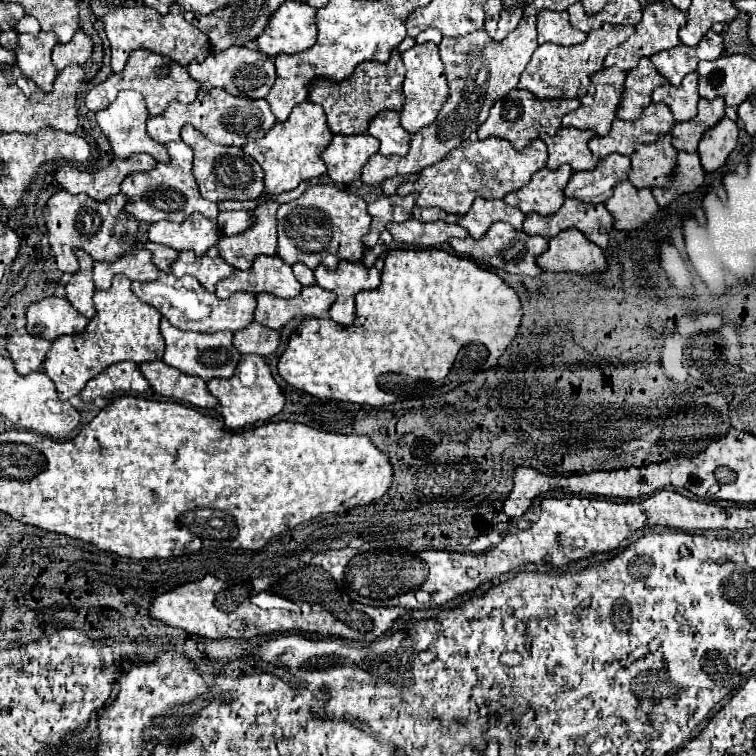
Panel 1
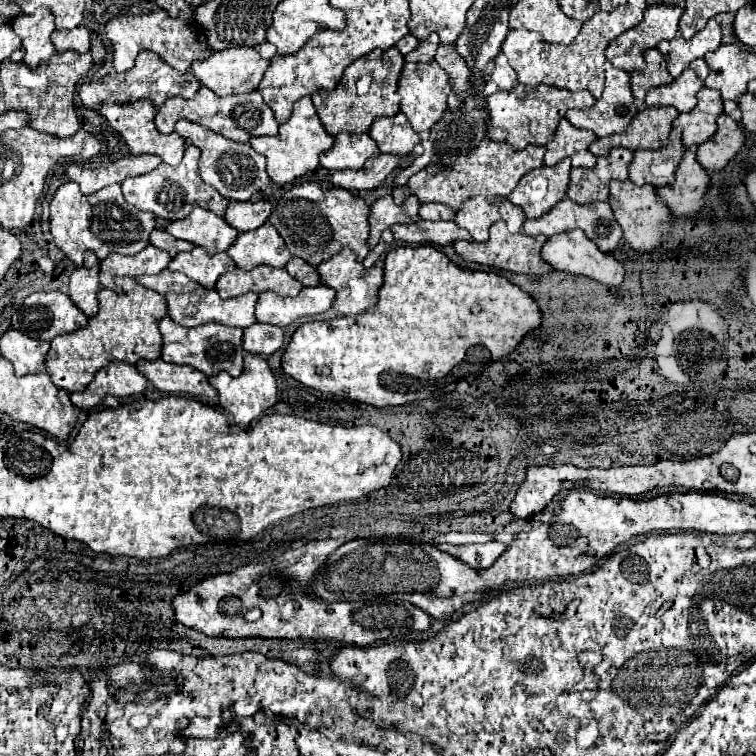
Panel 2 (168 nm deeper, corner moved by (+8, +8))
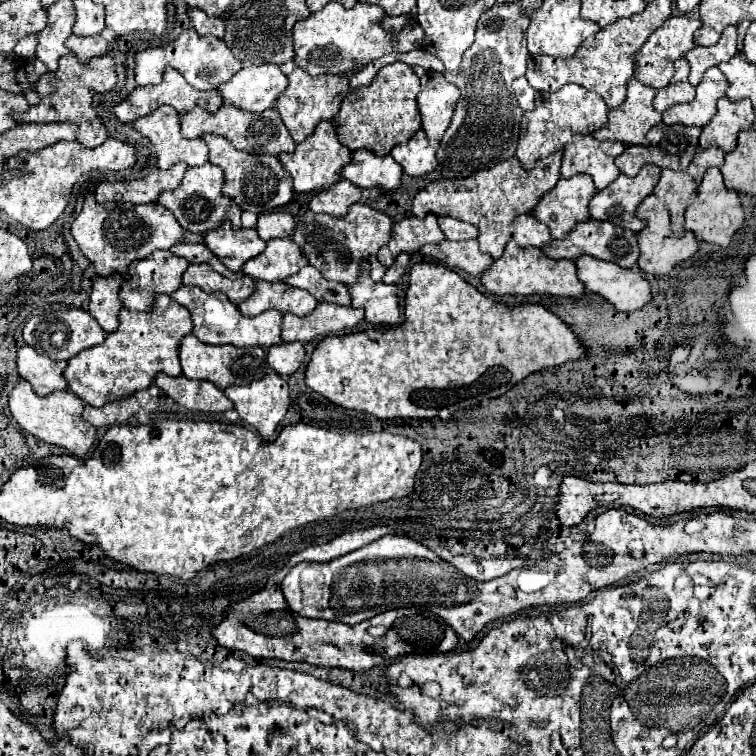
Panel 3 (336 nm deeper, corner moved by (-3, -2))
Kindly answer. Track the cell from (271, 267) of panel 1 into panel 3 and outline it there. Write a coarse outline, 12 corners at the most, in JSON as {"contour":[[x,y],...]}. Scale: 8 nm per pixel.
{"contour":[[258,282],[238,310],[306,316],[318,300],[286,282]]}

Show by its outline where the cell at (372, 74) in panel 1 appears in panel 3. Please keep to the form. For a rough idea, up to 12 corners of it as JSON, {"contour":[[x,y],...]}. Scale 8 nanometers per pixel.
{"contour":[[380,68],[334,116],[340,144],[386,156],[420,130],[420,80]]}

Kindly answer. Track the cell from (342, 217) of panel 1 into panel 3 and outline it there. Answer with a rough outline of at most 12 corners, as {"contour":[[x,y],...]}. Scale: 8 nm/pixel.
{"contour":[[366,204],[344,218],[302,212],[292,240],[326,280],[350,284],[376,252],[392,220]]}

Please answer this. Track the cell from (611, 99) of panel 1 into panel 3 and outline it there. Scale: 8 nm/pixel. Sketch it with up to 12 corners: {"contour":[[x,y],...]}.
{"contour":[[628,80],[596,140],[644,144],[660,112],[656,90]]}

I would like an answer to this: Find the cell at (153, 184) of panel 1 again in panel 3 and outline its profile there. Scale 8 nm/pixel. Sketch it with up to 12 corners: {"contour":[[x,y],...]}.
{"contour":[[206,162],[188,168],[156,204],[180,226],[204,234],[242,210],[220,194],[224,176]]}

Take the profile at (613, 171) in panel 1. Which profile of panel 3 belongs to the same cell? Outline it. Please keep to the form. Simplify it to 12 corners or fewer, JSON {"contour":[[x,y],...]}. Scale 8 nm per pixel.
{"contour":[[660,168],[620,174],[590,200],[590,216],[638,232],[634,216],[652,192]]}

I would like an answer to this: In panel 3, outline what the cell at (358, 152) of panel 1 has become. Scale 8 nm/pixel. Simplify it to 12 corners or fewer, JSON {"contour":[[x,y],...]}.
{"contour":[[354,150],[342,178],[360,188],[400,186],[402,168],[388,156]]}

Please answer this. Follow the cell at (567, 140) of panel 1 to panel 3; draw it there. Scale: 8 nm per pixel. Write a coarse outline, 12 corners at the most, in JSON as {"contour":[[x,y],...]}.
{"contour":[[572,136],[562,178],[590,174],[598,190],[616,180],[622,142]]}

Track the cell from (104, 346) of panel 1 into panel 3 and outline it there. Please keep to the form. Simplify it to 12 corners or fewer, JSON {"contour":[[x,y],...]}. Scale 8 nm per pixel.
{"contour":[[168,294],[68,360],[90,406],[180,376],[190,312]]}

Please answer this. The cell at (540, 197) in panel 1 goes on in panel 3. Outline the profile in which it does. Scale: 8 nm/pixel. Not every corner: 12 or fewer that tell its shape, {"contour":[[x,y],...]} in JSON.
{"contour":[[576,174],[542,196],[532,216],[552,238],[588,220],[592,178]]}

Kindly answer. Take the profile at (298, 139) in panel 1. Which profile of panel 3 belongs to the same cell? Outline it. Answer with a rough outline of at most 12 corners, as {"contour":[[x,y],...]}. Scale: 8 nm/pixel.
{"contour":[[322,120],[294,152],[278,158],[294,192],[340,180],[350,150]]}

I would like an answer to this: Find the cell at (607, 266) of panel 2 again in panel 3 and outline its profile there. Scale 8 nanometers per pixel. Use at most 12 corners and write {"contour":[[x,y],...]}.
{"contour":[[592,256],[576,260],[576,276],[620,312],[646,306],[648,282]]}

